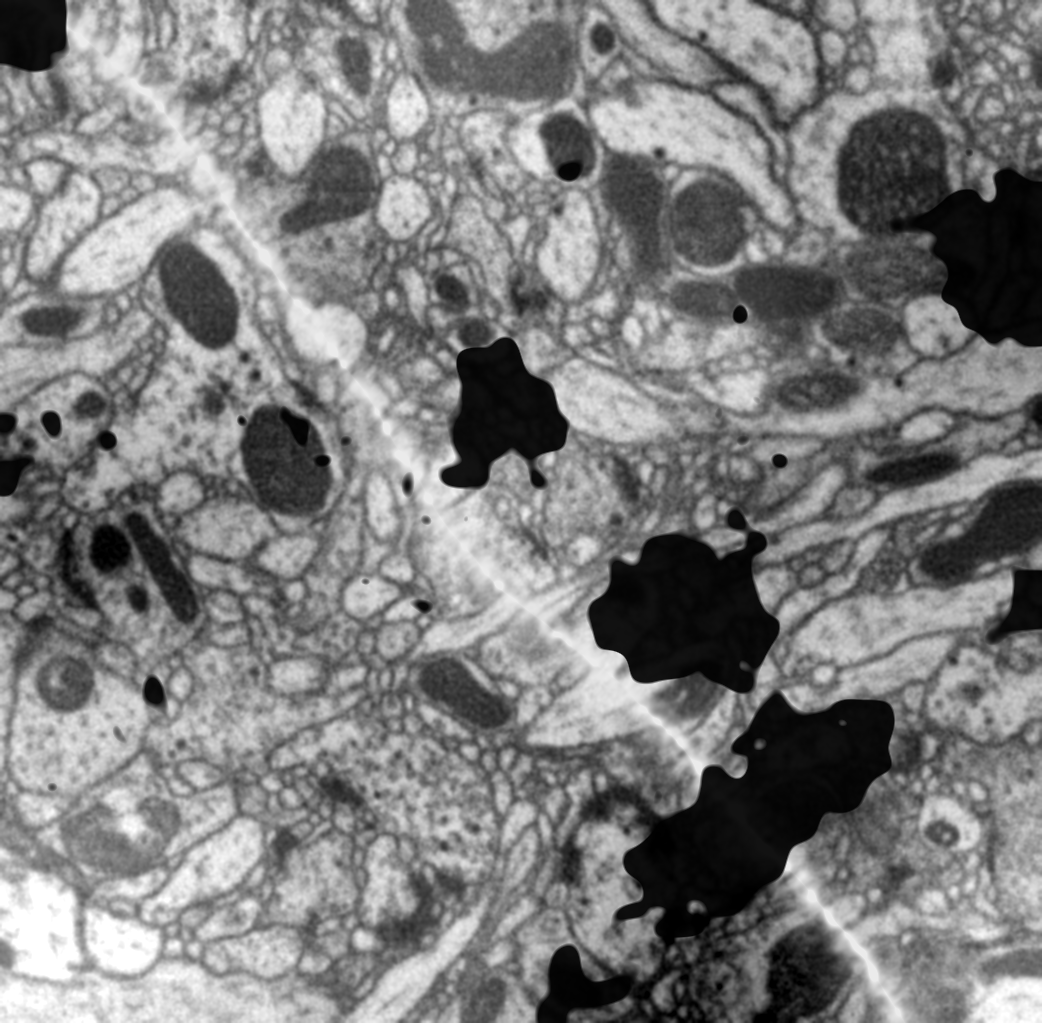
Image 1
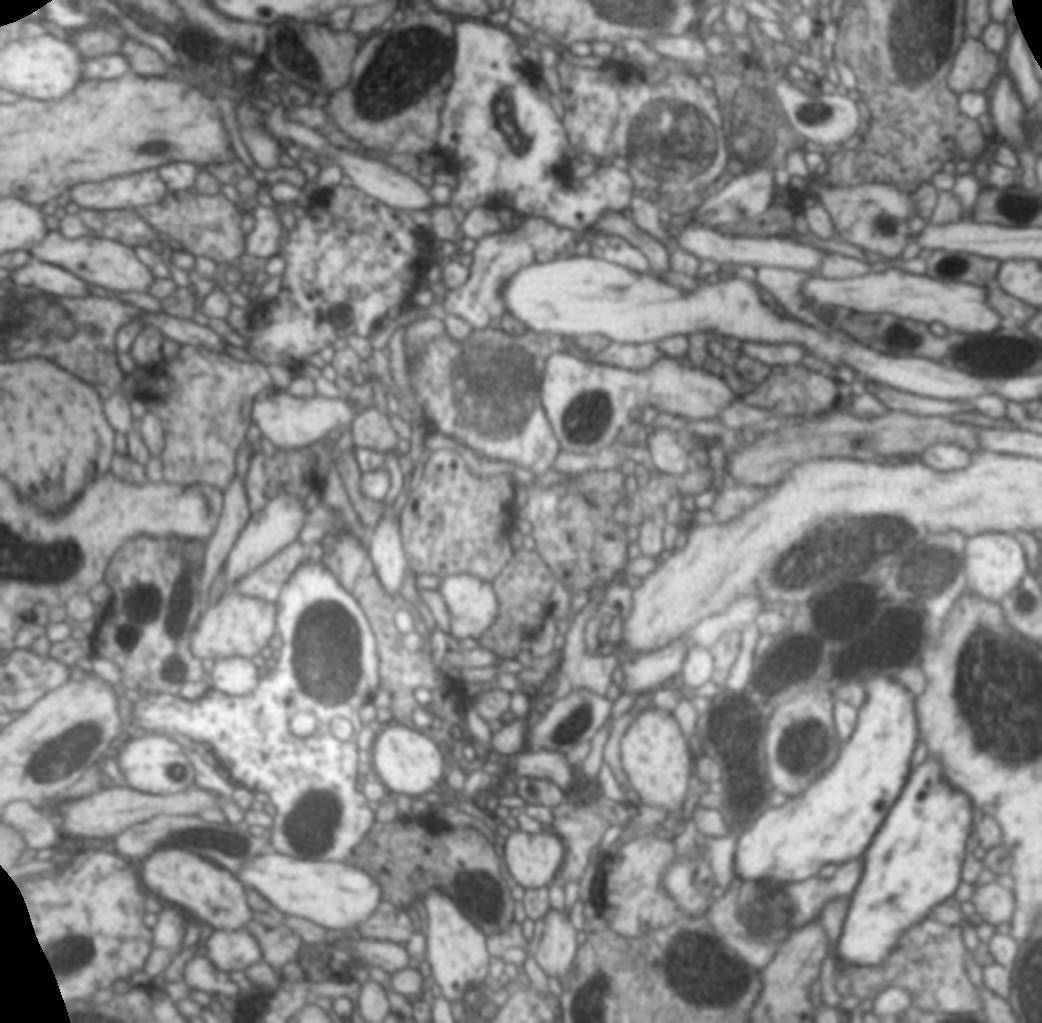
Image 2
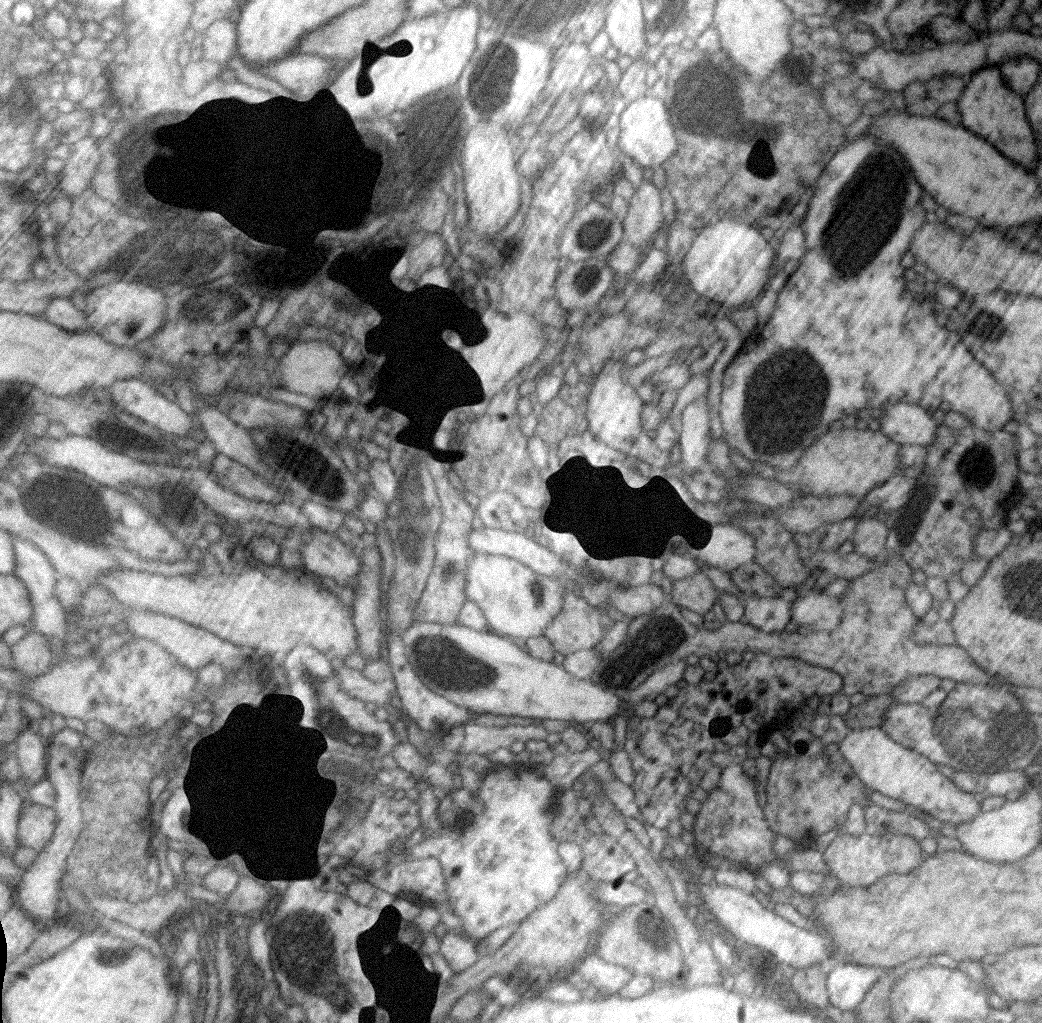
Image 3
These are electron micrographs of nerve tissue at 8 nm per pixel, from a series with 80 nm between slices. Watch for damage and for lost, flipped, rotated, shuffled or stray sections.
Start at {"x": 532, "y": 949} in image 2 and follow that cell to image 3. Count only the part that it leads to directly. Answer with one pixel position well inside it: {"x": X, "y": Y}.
{"x": 625, "y": 22}

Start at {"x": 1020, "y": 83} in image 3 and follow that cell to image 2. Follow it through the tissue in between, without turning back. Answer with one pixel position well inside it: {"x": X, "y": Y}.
{"x": 231, "y": 949}

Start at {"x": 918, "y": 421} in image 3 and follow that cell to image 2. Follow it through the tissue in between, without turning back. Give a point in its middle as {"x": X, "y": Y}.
{"x": 236, "y": 676}

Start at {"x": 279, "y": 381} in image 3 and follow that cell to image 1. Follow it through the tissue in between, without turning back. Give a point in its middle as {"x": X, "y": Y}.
{"x": 743, "y": 393}

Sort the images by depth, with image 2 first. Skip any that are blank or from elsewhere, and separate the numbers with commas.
2, 1, 3

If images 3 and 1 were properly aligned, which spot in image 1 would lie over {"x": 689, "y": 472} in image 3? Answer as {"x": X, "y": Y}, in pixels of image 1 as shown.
{"x": 378, "y": 514}

